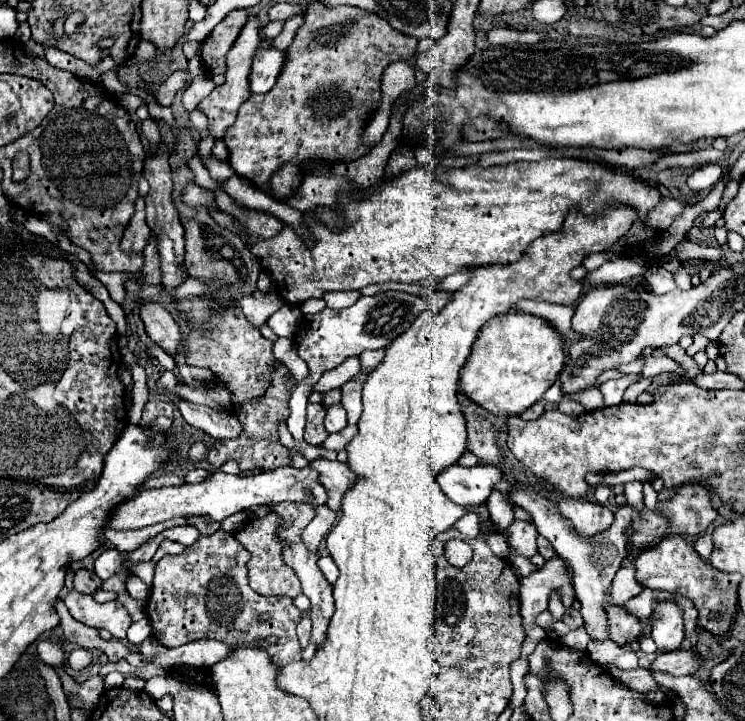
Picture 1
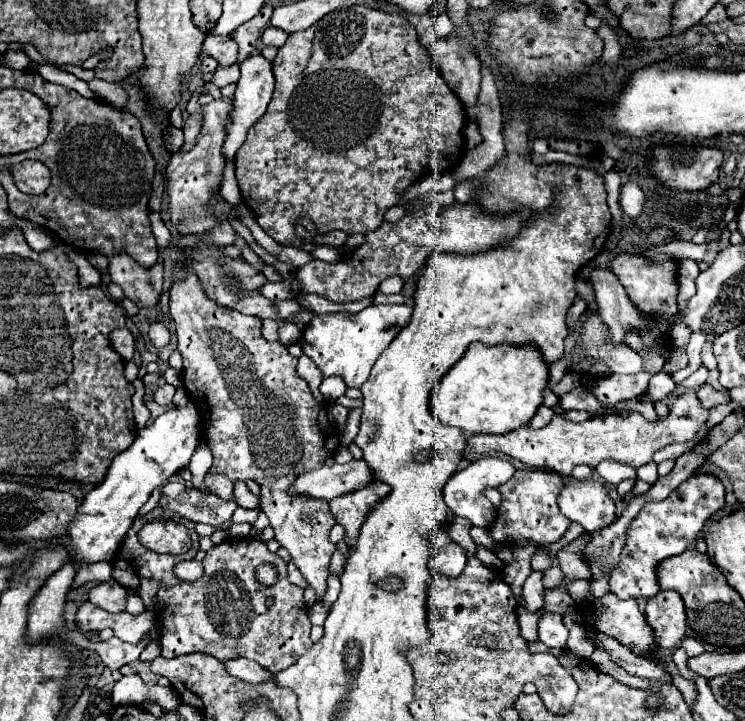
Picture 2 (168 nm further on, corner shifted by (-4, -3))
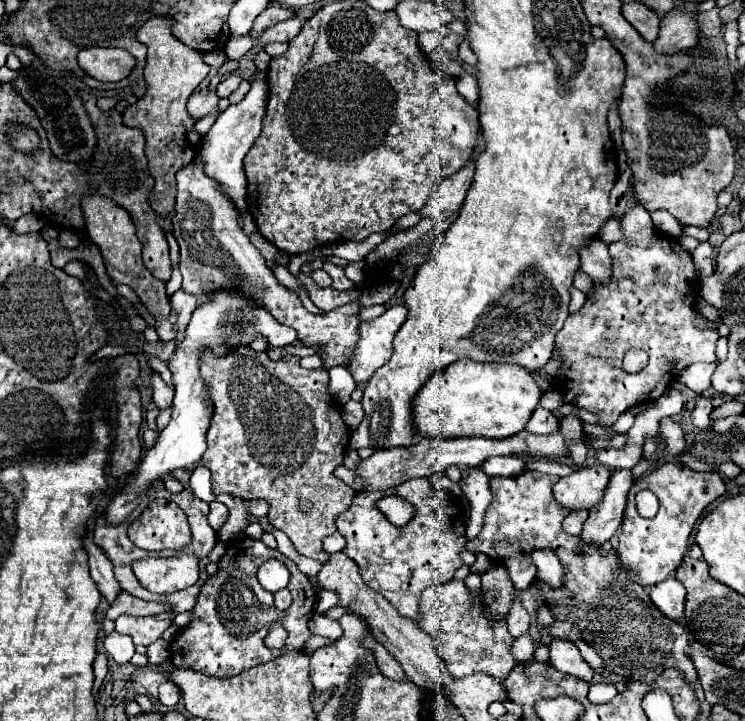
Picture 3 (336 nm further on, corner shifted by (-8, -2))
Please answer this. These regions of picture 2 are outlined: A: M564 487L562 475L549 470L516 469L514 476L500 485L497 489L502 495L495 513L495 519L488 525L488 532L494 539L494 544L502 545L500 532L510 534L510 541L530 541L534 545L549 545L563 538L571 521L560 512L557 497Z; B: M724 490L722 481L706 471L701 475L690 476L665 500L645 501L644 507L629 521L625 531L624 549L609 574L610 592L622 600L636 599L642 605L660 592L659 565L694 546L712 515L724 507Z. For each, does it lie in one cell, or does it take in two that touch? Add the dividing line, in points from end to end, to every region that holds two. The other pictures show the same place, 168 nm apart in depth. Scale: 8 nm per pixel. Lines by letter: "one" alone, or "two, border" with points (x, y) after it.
A: one
B: one

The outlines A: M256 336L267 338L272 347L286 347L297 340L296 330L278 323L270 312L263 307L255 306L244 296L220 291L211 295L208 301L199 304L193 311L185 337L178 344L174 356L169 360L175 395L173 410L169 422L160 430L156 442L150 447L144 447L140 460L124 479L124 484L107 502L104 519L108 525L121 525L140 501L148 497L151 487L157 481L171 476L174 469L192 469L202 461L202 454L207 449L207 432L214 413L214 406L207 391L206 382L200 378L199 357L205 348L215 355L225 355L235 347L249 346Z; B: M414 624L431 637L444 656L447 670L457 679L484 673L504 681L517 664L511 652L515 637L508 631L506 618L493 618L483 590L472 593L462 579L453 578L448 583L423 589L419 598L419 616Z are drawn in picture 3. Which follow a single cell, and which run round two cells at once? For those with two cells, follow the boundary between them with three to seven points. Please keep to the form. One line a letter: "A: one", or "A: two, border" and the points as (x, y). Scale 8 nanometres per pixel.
A: one
B: one

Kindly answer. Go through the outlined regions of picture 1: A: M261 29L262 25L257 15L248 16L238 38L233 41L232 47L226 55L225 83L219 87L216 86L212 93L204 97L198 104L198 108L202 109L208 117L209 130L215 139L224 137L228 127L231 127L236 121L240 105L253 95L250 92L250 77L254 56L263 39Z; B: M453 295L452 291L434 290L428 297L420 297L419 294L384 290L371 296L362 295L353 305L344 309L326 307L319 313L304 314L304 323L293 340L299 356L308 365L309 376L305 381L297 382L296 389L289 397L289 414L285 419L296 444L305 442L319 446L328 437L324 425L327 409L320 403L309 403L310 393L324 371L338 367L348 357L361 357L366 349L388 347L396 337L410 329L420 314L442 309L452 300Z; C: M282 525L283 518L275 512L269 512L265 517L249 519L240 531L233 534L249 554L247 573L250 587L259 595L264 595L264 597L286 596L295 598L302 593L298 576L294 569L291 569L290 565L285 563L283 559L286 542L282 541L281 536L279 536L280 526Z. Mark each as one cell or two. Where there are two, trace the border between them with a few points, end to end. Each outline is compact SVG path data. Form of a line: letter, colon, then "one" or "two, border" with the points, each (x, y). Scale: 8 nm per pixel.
A: one
B: two, border (309, 403), (306, 406), (306, 417), (302, 434), (303, 441)
C: one

